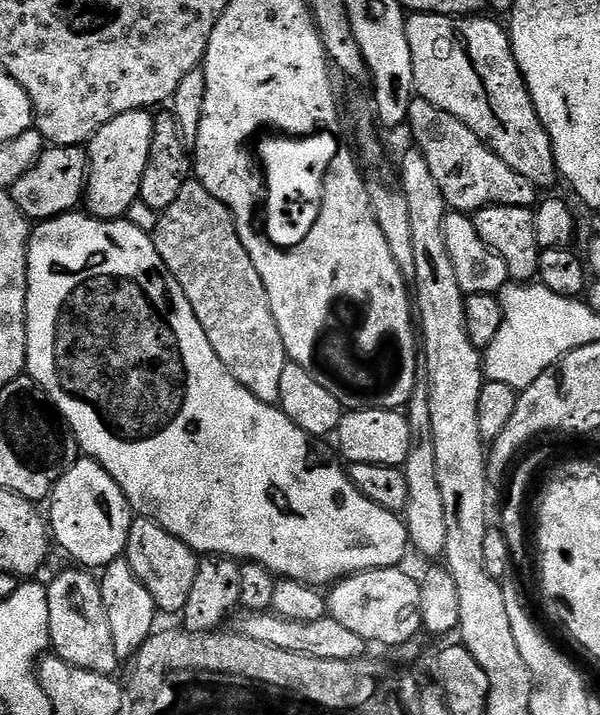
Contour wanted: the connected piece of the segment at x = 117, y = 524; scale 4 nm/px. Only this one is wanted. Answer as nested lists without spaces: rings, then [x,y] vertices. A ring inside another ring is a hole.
[[[87,458],[74,461],[70,470],[52,487],[48,506],[46,519],[51,539],[55,547],[57,544],[72,559],[69,561],[85,570],[103,570],[107,564],[124,556],[134,513],[118,482],[106,474],[98,461]]]

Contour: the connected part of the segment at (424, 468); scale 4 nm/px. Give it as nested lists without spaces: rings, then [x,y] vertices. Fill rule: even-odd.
[[[417,387],[406,405],[406,415],[415,437],[408,460],[402,465],[406,486],[410,486],[406,523],[408,538],[413,549],[424,556],[443,557],[446,546],[446,510],[442,507],[442,494],[438,490],[438,470],[434,470],[434,442],[430,430],[430,402],[427,387]]]

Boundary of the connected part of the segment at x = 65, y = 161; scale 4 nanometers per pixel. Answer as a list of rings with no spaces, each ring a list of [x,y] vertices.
[[[48,146],[44,153],[14,182],[10,190],[14,206],[22,210],[29,222],[52,220],[56,216],[65,216],[81,207],[84,189],[88,186],[88,154],[80,146]]]

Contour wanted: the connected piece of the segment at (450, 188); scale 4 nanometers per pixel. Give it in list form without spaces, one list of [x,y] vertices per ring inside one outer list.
[[[414,98],[410,102],[407,127],[412,128],[415,147],[426,158],[426,166],[430,166],[430,174],[434,174],[434,182],[438,182],[438,190],[442,190],[442,198],[451,211],[475,214],[492,204],[532,208],[537,203],[536,185],[510,170],[510,166],[491,152],[474,130],[454,118],[454,114],[446,114],[446,110],[438,110],[438,106]]]

